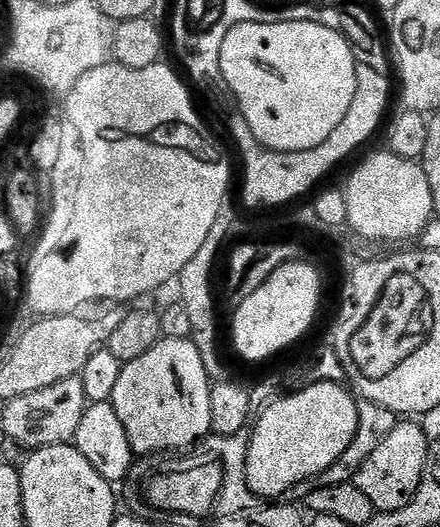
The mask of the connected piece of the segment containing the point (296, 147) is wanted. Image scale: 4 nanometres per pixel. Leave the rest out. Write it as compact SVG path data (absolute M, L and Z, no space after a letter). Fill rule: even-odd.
M243 21L241 25L228 32L222 43L218 73L227 92L229 94L232 92L232 97L236 100L235 108L244 116L250 131L254 131L261 146L271 149L274 153L297 153L298 151L317 149L322 143L326 143L326 139L330 139L330 131L334 131L334 127L338 127L338 123L342 123L346 111L350 111L350 102L354 100L356 67L356 57L346 43L346 39L342 39L342 35L338 35L338 31L330 31L330 27L322 27L313 21Z

